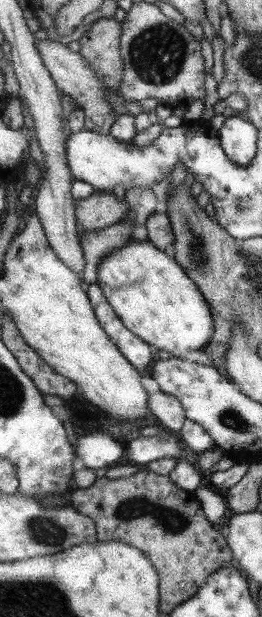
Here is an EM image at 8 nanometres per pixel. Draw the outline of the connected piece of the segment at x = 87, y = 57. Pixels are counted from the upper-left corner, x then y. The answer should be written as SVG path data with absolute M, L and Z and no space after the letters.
M113 17L101 18L95 20L90 26L83 28L83 35L78 39L80 45L78 54L83 58L88 68L93 71L93 74L101 80L104 100L112 109L112 113L119 116L125 113L135 113L135 109L138 109L138 113L154 111L155 106L160 104L158 99L147 98L133 102L123 102L122 99L120 99L119 89L124 77L124 60L120 55L120 24L117 23Z

